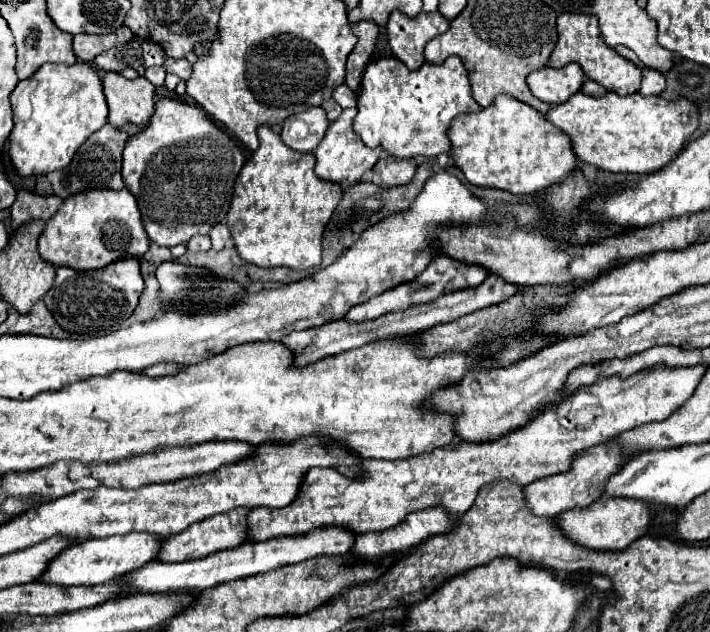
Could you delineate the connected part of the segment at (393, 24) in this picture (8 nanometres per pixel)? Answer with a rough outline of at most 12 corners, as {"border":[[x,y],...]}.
{"border":[[390,13],[388,43],[408,67],[424,61],[424,45],[448,29],[438,13],[410,19]]}

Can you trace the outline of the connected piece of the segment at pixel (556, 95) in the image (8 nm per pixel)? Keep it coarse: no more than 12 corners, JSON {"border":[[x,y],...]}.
{"border":[[578,63],[544,67],[528,75],[538,99],[564,103],[578,93],[584,73]]}

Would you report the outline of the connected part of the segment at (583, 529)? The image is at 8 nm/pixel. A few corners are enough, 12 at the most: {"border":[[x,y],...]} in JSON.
{"border":[[600,497],[552,517],[576,545],[622,551],[640,539],[646,503]]}

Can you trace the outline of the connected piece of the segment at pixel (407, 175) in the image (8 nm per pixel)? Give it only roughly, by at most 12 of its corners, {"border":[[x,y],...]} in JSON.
{"border":[[384,157],[372,169],[372,183],[384,189],[410,183],[412,161]]}

